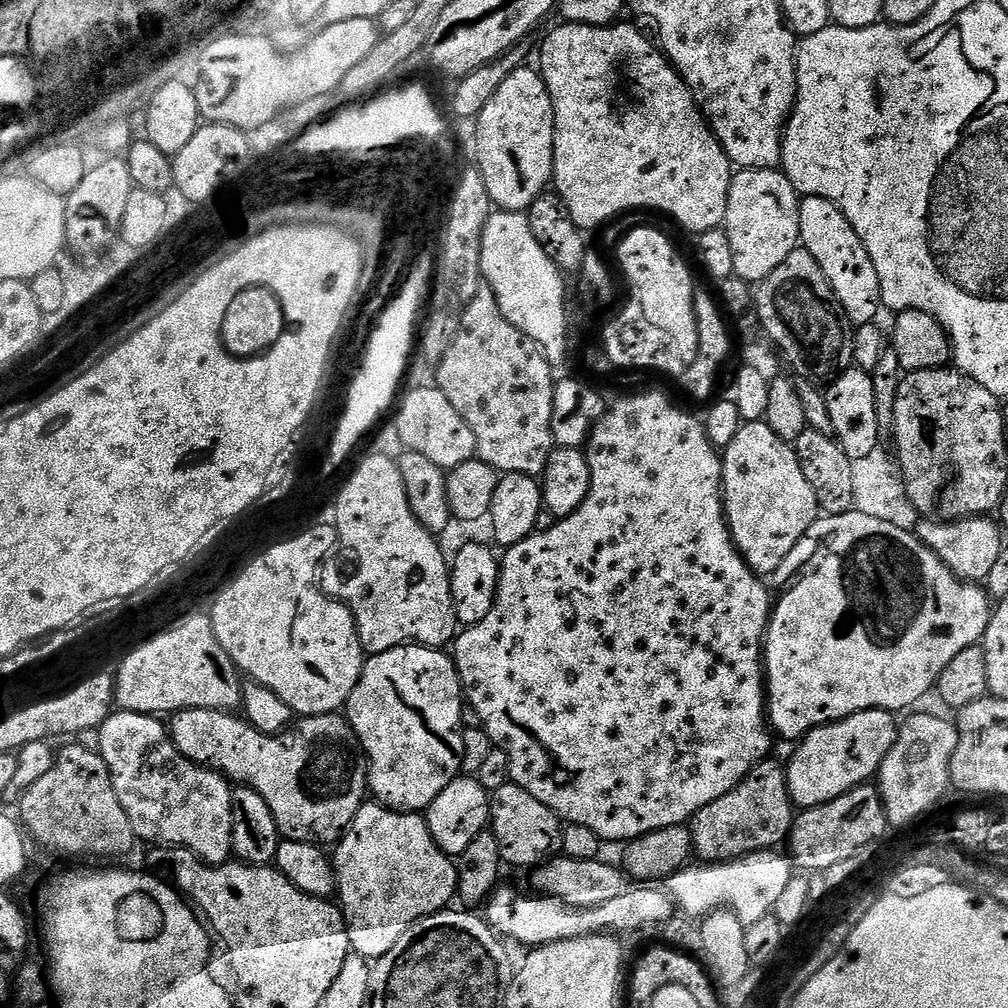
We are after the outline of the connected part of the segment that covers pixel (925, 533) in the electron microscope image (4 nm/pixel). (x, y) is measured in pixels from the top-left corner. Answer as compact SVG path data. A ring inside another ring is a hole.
M965 516L962 520L937 520L924 518L914 528L916 536L950 569L959 580L970 584L987 581L1002 547L1001 529L995 519L988 516Z

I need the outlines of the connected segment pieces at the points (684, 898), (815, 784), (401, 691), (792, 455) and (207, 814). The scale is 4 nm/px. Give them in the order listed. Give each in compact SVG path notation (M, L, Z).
M769 850L752 852L737 860L725 860L722 864L696 862L673 874L666 881L666 891L672 897L673 905L689 918L703 918L712 912L727 910L747 926L771 913L774 902L778 902L782 889L794 874L791 859L780 854Z
M871 708L810 730L795 745L796 753L786 760L788 793L797 809L817 808L834 798L842 798L860 784L869 783L879 773L890 746L894 746L898 720L884 708Z
M404 644L365 659L358 686L354 686L346 705L346 719L368 757L368 786L379 803L393 810L423 813L434 798L461 775L462 734L466 724L464 708L466 712L456 661L447 651L426 648L422 644Z
M763 420L741 423L734 442L722 449L722 463L724 518L732 540L757 576L771 577L821 515L814 490L810 490L806 474L802 474L795 447L778 438Z
M123 710L113 711L111 716L104 719L100 725L100 749L99 753L110 770L110 778L114 786L114 794L118 794L118 802L122 802L122 810L126 810L126 818L130 818L130 826L134 834L141 841L149 840L152 846L171 846L174 848L189 848L190 851L199 856L205 864L227 864L232 856L232 788L229 781L219 772L213 772L207 766L201 766L190 762L172 744L169 729L166 727L159 715L147 712L126 712Z

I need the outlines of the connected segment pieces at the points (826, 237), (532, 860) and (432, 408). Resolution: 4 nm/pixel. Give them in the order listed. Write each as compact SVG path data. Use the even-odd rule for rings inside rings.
M803 197L800 202L800 244L812 255L814 262L818 262L822 274L826 274L826 282L830 282L849 322L853 326L873 323L876 315L882 312L878 270L874 270L870 254L862 238L854 234L854 226L850 226L846 214L826 198Z
M509 782L490 796L490 831L498 842L501 861L516 868L539 865L561 851L562 821L550 806L542 806L530 790Z
M435 386L416 388L408 392L399 401L400 413L396 416L396 436L404 443L403 447L414 454L430 458L434 466L451 470L462 466L462 462L473 459L476 454L476 443L470 426L462 422L462 414L450 406L446 394Z

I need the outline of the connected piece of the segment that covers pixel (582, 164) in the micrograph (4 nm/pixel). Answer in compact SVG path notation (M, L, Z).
M617 22L606 26L590 26L589 24L561 23L561 28L556 28L544 40L540 48L540 64L538 71L544 78L544 85L552 99L554 110L554 177L555 191L564 200L564 209L569 218L582 230L596 228L607 220L615 218L619 212L628 212L631 208L657 208L668 216L673 216L684 228L693 228L693 233L699 234L719 228L724 223L726 202L730 194L730 182L734 175L734 165L728 161L724 147L712 132L712 127L704 119L704 114L696 104L696 99L686 82L676 72L676 67L665 58L664 53L651 39L648 40L639 32L641 29L635 23L624 24Z

